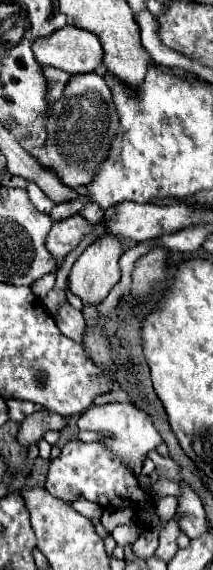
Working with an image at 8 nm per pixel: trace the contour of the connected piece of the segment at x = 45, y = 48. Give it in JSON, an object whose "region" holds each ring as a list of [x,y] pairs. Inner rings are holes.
{"region":[[[66,26],[48,38],[38,38],[32,50],[42,66],[54,66],[68,74],[96,72],[102,66],[104,54],[100,38],[76,26]]]}

